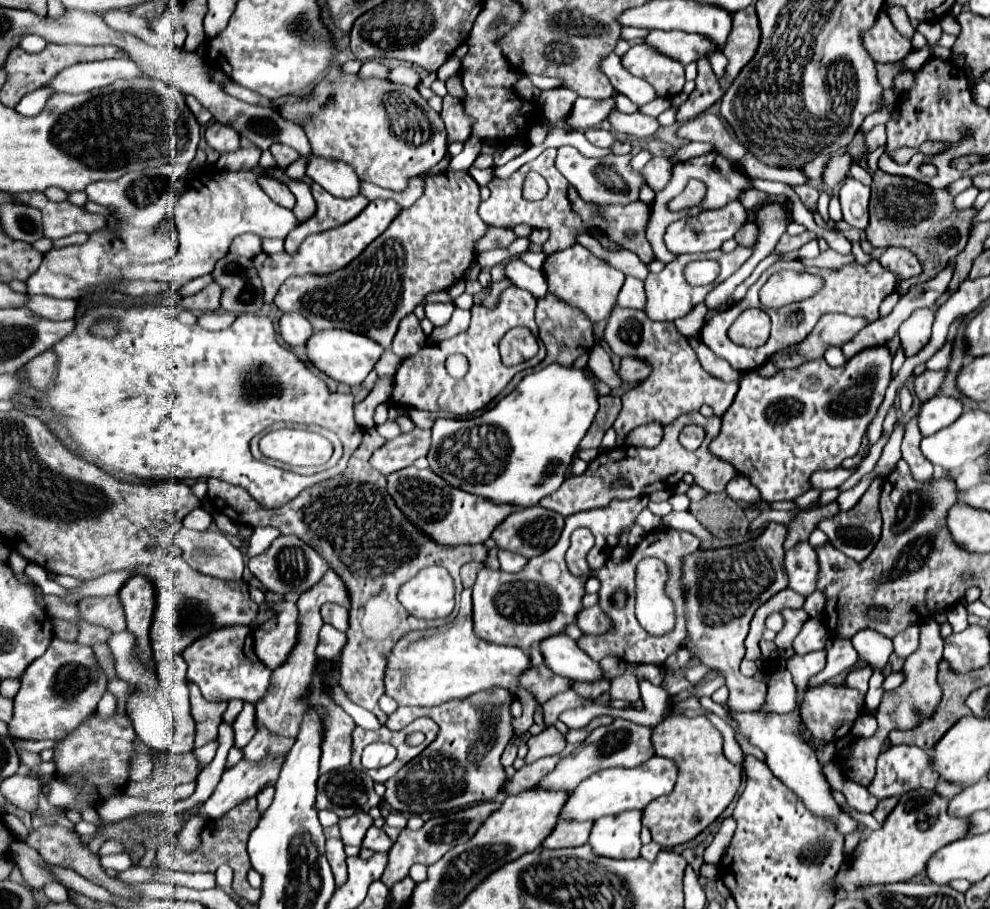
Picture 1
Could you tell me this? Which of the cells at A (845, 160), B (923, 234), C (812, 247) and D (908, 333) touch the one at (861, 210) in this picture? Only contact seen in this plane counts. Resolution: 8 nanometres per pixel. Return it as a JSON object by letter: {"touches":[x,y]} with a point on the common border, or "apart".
{"A":{"touches":[841,181]},"B":{"touches":[868,208]},"C":"apart","D":"apart"}

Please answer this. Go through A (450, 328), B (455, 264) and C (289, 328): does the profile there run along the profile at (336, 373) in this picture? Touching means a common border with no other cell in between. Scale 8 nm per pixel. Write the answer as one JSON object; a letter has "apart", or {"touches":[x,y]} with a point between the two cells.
{"A":"apart","B":{"touches":[353,332]},"C":{"touches":[305,344]}}

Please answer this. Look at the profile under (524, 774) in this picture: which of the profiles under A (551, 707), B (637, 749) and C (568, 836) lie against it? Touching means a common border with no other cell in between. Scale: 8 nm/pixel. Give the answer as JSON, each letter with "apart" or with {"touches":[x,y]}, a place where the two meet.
{"A":"apart","B":{"touches":[552,770]},"C":"apart"}

